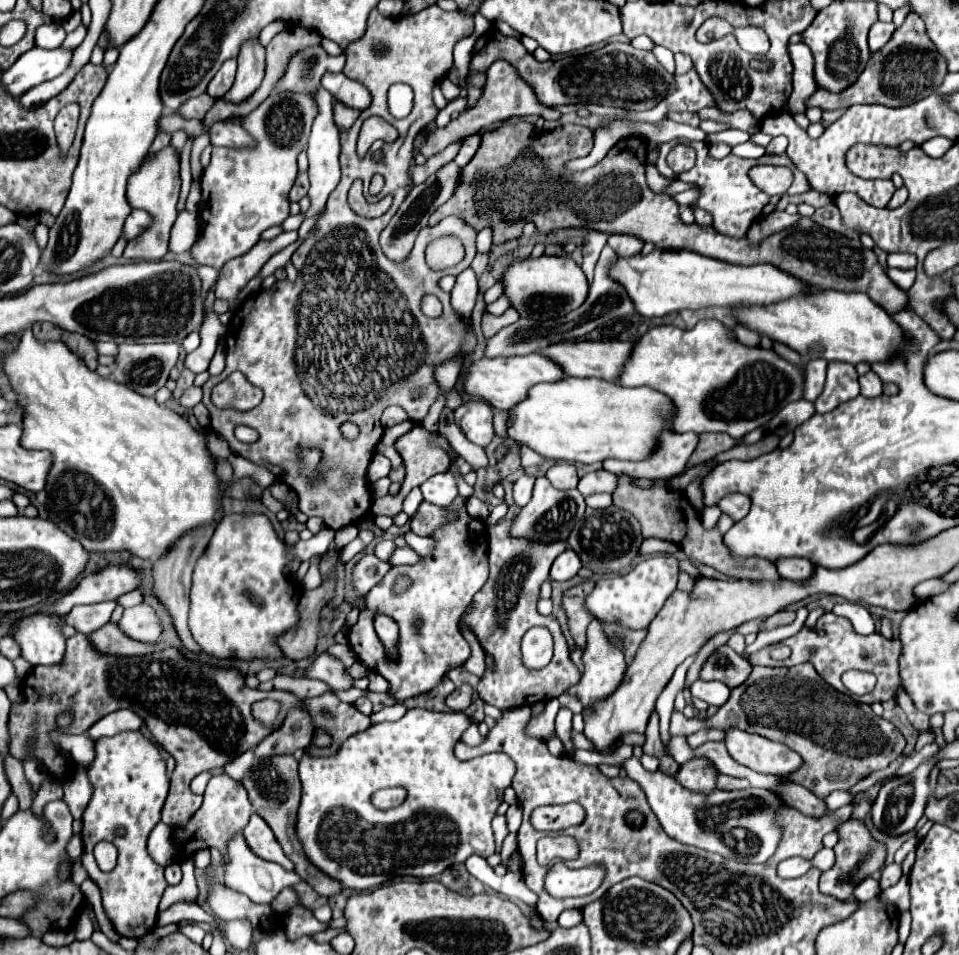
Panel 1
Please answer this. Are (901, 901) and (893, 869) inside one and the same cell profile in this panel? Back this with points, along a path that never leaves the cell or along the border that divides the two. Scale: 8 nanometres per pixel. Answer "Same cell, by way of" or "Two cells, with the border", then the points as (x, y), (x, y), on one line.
Two cells, with the border (881, 891), (883, 889), (888, 889), (889, 887), (896, 885), (902, 876)

